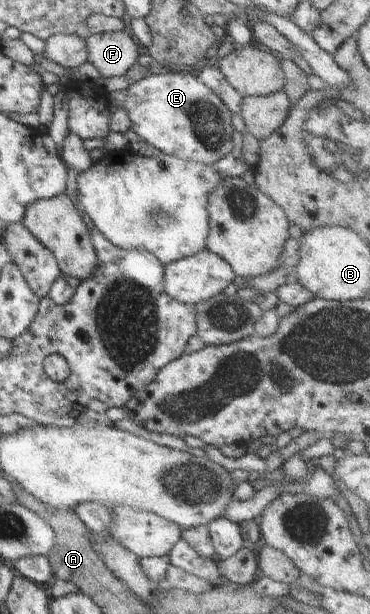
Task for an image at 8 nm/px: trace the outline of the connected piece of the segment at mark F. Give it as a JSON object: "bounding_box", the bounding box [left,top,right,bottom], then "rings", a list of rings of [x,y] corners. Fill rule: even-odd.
{"bounding_box":[84,30,144,77],"rings":[[[129,30],[104,34],[90,34],[84,39],[88,51],[88,63],[100,73],[100,77],[124,76],[144,52]]]}

